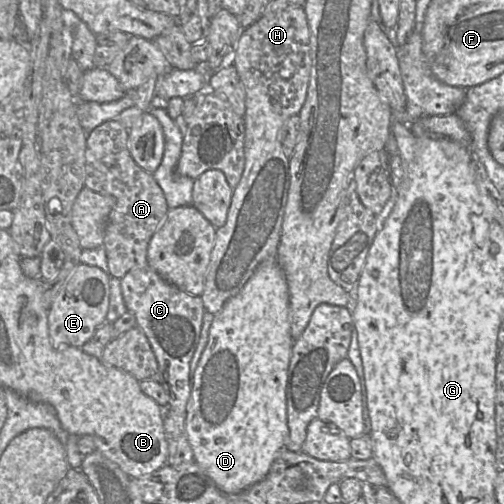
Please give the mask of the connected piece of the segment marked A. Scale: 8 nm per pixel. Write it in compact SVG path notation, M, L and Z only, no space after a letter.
M110 120L96 127L86 134L86 164L85 187L99 194L115 198L115 205L111 210L104 229L103 248L106 252L108 273L111 277L123 278L131 270L148 266L147 249L155 232L162 225L169 207L163 190L154 179L153 174L140 168L132 158L127 142L129 131L118 120Z

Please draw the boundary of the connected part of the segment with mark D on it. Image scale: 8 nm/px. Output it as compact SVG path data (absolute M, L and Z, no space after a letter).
M273 258L261 263L245 286L231 298L221 312L214 317L209 328L208 342L201 354L196 368L191 374L191 396L185 411L185 427L189 444L193 450L194 463L212 479L220 491L226 494L238 494L262 481L268 475L279 451L285 449L284 446L288 435L286 387L291 348L293 345L288 319L288 298L287 283L283 271L276 259Z

